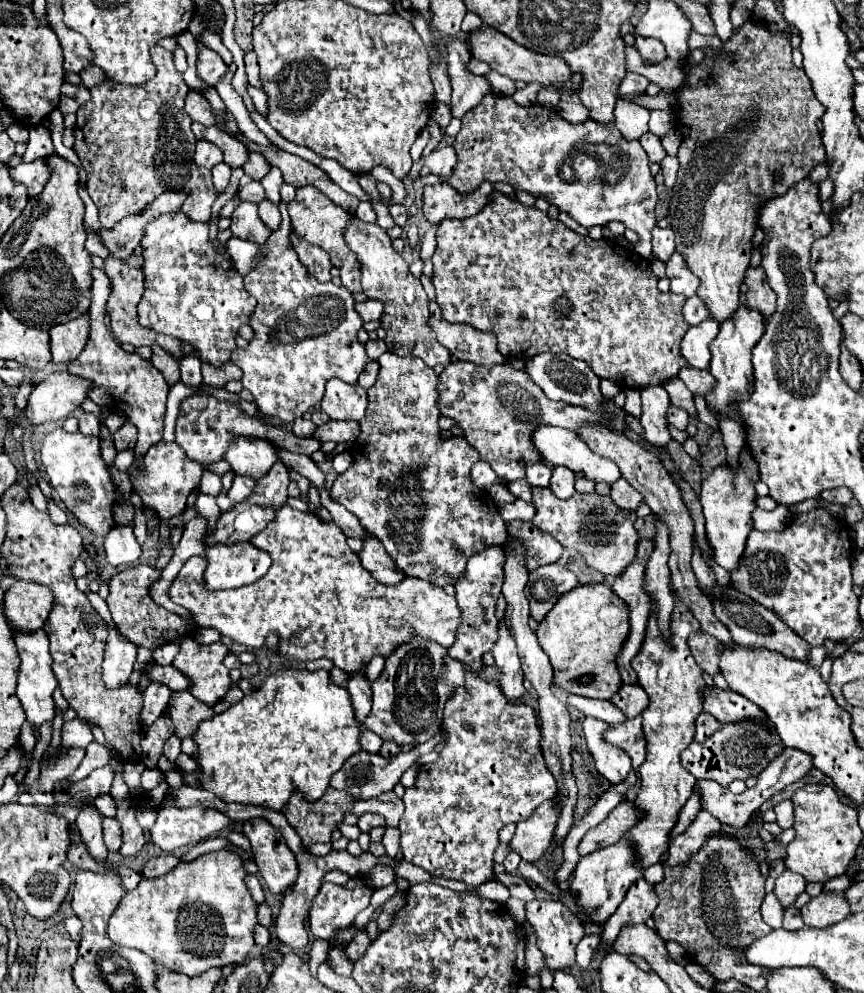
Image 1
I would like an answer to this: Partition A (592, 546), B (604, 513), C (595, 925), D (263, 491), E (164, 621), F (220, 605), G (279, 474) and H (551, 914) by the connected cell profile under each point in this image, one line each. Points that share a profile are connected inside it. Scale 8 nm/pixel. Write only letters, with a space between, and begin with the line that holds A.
A B
C
D G
E
F
H

